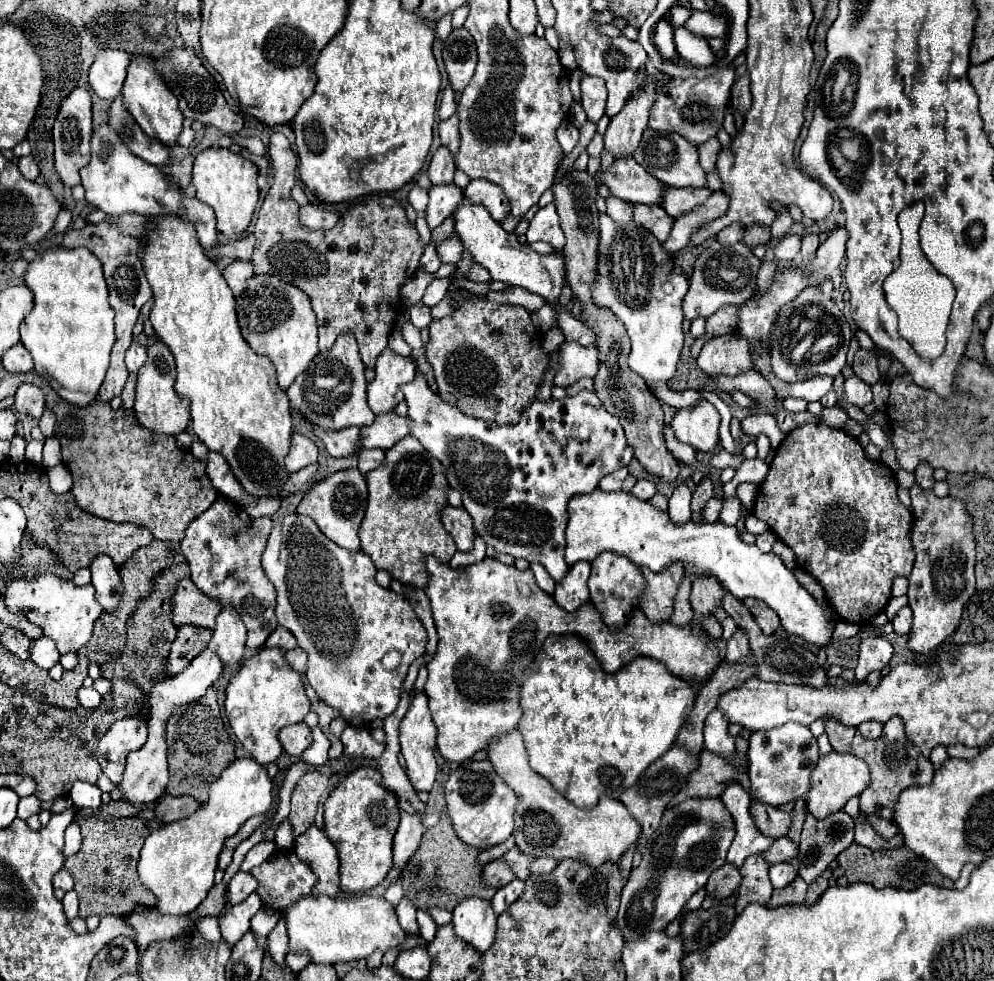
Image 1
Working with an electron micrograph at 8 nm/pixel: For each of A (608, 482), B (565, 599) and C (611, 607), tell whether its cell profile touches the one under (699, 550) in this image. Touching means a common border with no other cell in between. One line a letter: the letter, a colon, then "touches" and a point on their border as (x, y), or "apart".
A: touches (608, 491)
B: touches (580, 560)
C: touches (617, 554)

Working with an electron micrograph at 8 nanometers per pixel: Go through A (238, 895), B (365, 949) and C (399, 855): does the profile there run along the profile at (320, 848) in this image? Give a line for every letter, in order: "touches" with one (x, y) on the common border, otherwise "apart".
A: apart
B: touches (326, 894)
C: apart

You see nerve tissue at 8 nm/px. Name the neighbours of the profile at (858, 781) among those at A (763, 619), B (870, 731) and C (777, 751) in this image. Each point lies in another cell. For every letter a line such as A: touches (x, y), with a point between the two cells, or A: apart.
A: apart
B: apart
C: touches (810, 777)

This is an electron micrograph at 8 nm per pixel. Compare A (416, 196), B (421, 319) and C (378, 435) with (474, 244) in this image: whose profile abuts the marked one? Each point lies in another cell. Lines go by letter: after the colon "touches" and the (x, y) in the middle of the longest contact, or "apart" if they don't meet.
A: apart
B: apart
C: apart

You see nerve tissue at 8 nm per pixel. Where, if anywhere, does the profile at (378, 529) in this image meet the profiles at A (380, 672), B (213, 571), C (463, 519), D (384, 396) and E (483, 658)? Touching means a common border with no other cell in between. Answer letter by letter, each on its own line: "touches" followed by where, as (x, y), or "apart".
A: touches (370, 558)
B: apart
C: touches (446, 529)
D: apart
E: touches (425, 566)

